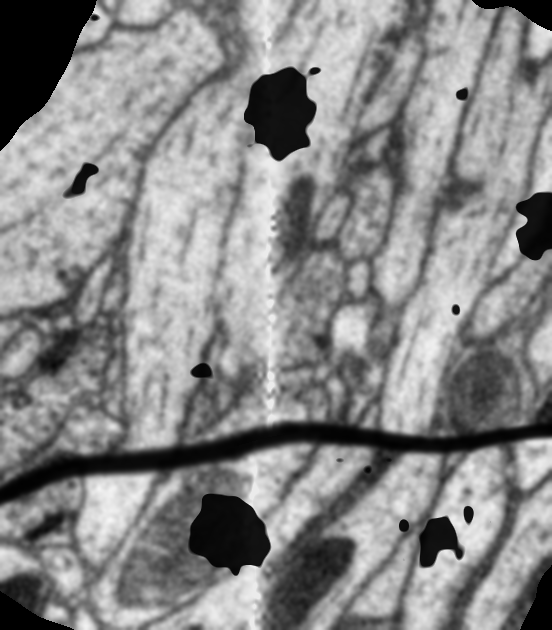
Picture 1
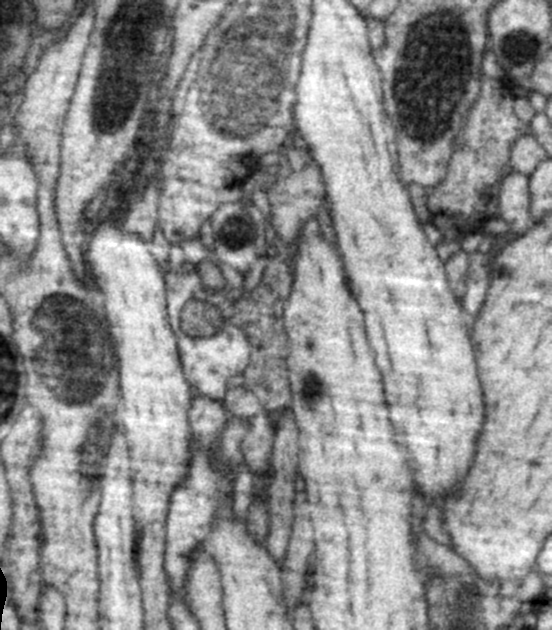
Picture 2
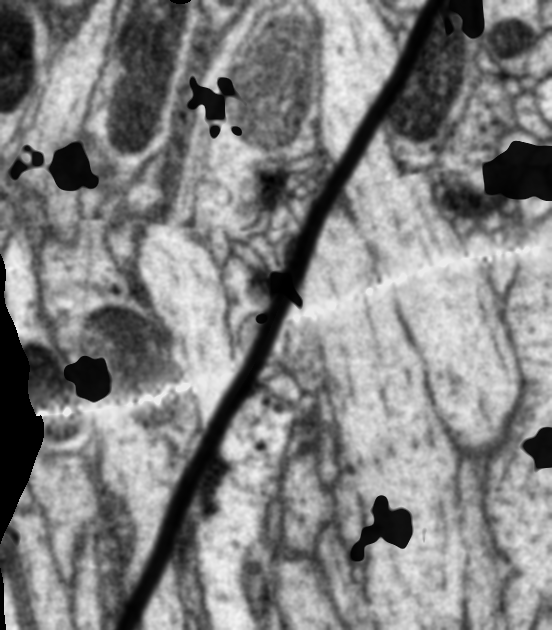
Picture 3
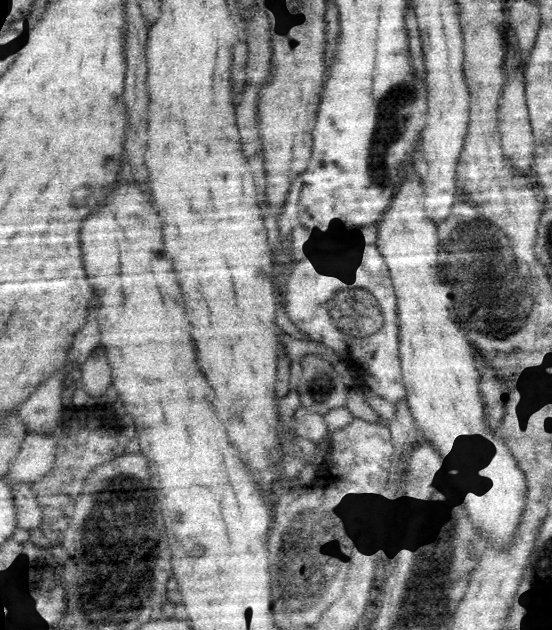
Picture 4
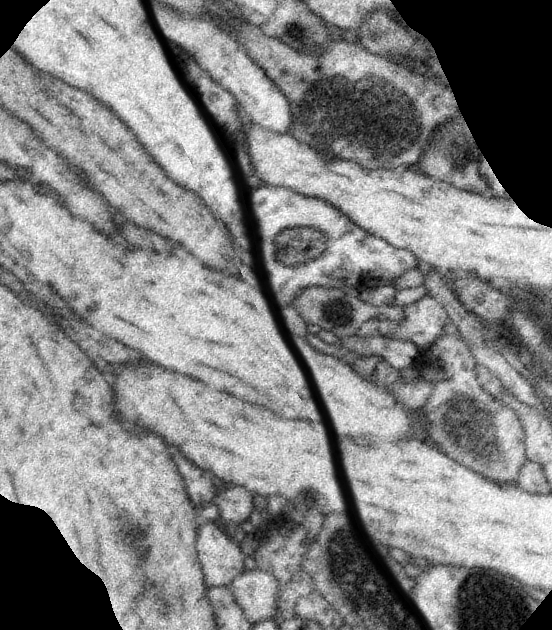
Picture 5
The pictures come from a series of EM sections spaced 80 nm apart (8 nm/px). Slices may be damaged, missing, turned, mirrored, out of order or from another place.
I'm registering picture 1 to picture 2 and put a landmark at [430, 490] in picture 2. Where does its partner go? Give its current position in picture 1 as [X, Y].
[235, 114]

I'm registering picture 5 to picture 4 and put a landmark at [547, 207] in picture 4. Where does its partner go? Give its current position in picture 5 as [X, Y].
[340, 27]

